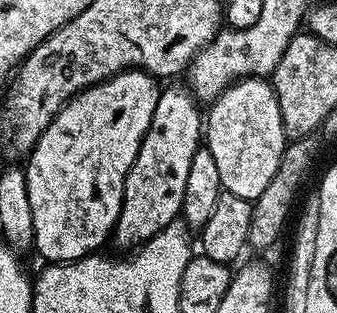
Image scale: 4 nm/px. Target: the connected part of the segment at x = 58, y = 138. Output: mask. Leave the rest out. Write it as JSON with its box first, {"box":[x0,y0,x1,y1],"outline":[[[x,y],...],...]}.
{"box":[25,70,161,264],"outline":[[[132,70],[95,84],[78,92],[49,122],[41,138],[26,157],[25,171],[29,206],[33,209],[34,251],[44,256],[44,261],[67,264],[100,251],[103,243],[115,231],[115,223],[121,214],[123,187],[129,166],[137,158],[139,143],[149,130],[153,110],[157,110],[157,98],[161,91],[156,77],[148,72]]]}

